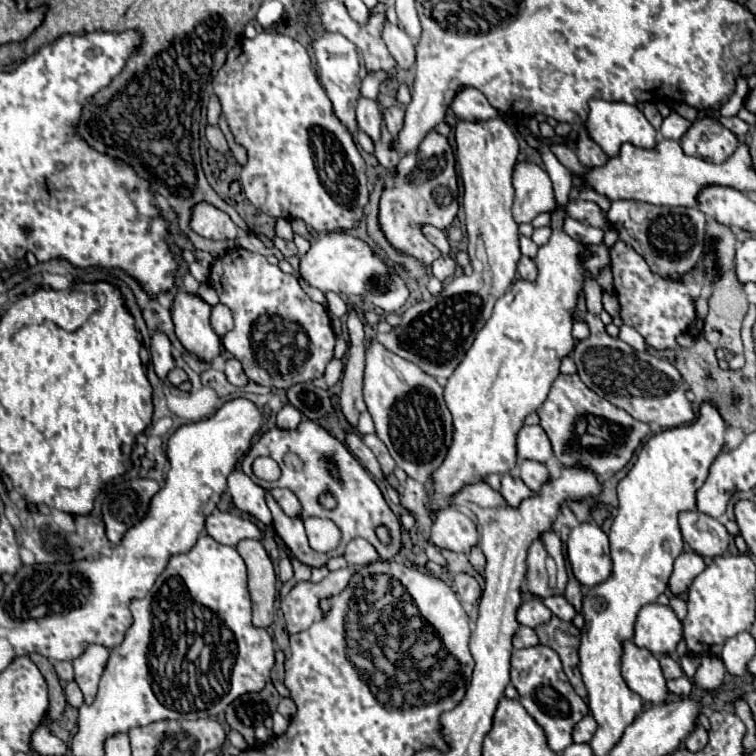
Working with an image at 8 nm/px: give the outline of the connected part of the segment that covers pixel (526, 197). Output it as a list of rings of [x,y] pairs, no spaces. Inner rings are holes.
[[[519,161],[513,169],[513,219],[517,223],[531,223],[539,213],[551,213],[555,209],[553,185],[543,167],[531,161]]]

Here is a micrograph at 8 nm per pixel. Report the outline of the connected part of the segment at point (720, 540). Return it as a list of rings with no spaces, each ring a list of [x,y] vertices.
[[[683,511],[679,515],[679,525],[683,539],[695,553],[703,557],[717,557],[727,551],[731,537],[717,519],[699,511]]]

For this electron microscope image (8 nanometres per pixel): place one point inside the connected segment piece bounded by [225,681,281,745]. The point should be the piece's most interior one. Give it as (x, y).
(243, 715)

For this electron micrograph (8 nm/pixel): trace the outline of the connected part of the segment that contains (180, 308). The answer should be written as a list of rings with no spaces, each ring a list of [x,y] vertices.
[[[179,291],[173,301],[173,323],[175,333],[185,351],[195,355],[199,361],[211,363],[221,353],[221,339],[215,335],[209,323],[211,305],[201,297]]]

